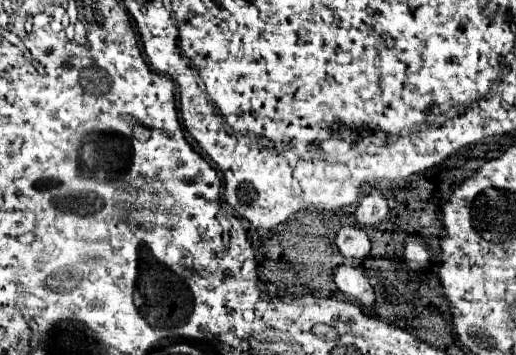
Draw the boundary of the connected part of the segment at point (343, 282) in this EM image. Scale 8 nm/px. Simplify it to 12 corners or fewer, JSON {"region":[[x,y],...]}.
{"region":[[353,265],[335,269],[335,285],[363,307],[375,305],[373,287]]}

